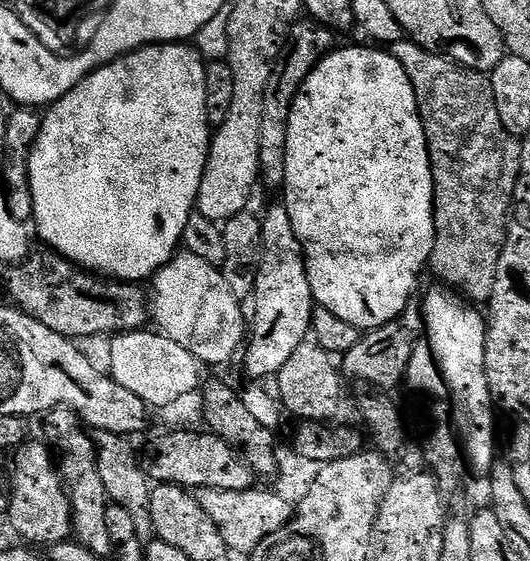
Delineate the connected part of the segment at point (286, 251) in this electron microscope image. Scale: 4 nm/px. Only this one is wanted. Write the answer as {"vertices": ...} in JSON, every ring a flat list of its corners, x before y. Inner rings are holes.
{"vertices":[[277,202,266,210,261,220,261,233,261,269,251,297,251,335,243,352,245,372,257,382,265,382,268,376,276,377,283,370,291,354,310,335,315,309,311,282,307,278,305,251,301,249,284,203]]}

